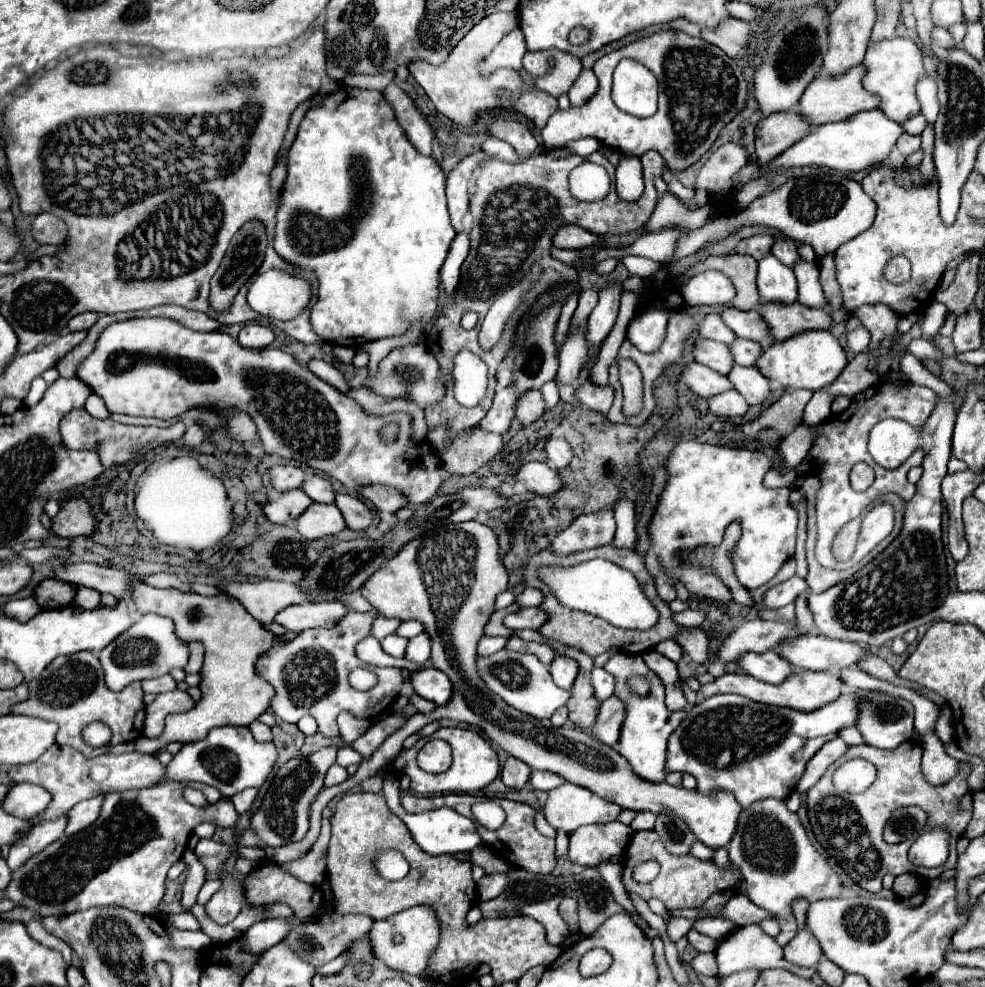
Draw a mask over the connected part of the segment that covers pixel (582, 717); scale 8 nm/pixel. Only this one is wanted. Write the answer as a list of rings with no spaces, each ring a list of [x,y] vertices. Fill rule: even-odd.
[[[547,640],[547,644],[555,650],[555,654],[561,654],[561,656],[569,656],[573,660],[577,660],[579,664],[579,674],[577,674],[577,680],[573,684],[573,688],[569,690],[571,696],[569,696],[569,720],[575,724],[575,726],[581,726],[581,728],[591,728],[593,722],[595,722],[595,716],[597,716],[597,710],[599,710],[599,702],[593,698],[593,686],[591,686],[591,670],[593,670],[593,660],[575,650],[575,648],[569,648],[561,642],[551,642]]]

